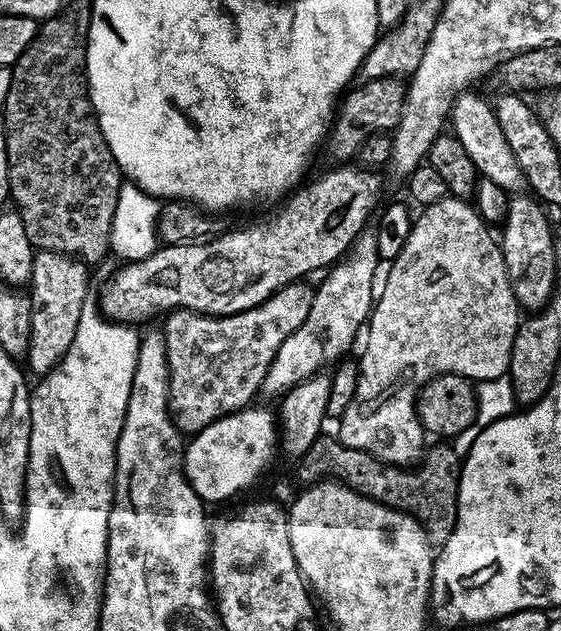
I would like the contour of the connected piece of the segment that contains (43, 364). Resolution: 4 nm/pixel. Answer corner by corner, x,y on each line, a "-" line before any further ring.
36,252
30,281
32,321
26,357
26,368
32,376
43,378
64,357
66,350
70,350
70,342
74,342
74,334
78,330
78,318
82,318
82,310
89,303
87,271
89,269
79,258
62,252

